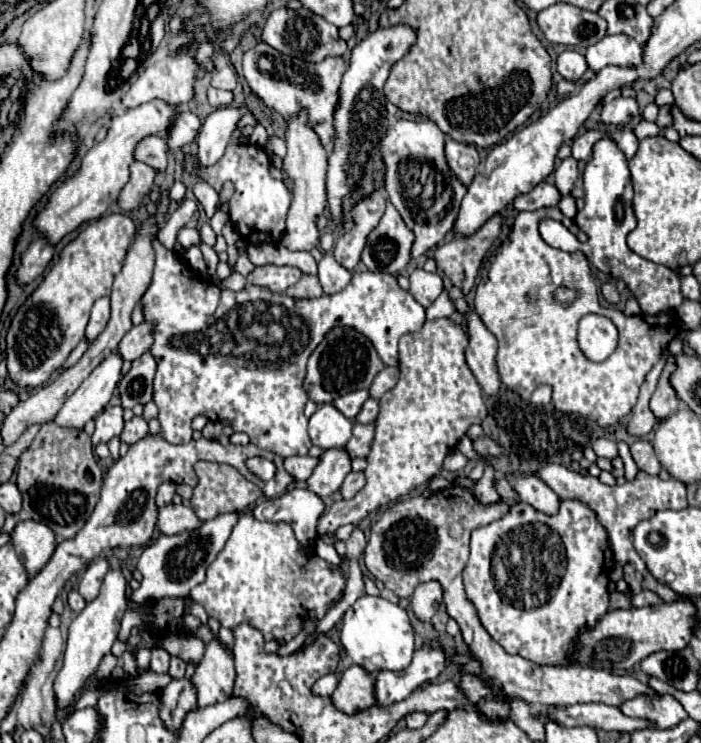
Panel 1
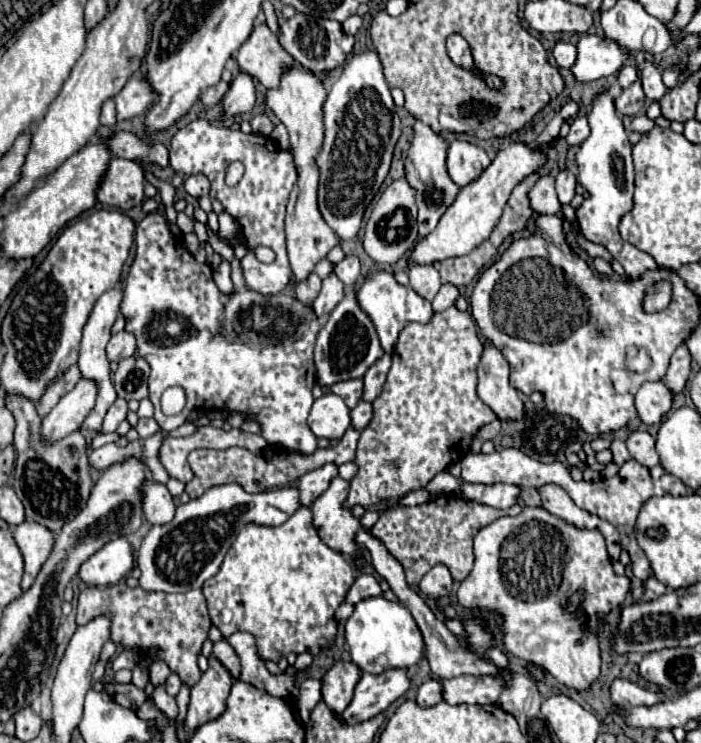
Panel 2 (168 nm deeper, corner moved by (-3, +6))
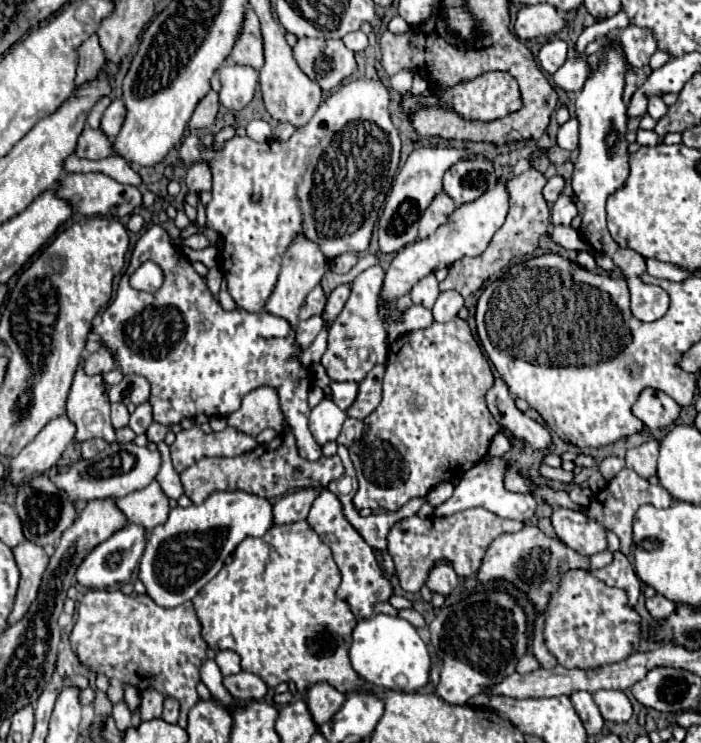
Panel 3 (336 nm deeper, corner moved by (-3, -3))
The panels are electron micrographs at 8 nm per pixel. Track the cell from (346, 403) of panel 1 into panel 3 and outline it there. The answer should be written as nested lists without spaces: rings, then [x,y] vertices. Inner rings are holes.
[[[330,383],[330,389],[332,389],[332,401],[344,411],[356,401],[358,395],[356,383]]]

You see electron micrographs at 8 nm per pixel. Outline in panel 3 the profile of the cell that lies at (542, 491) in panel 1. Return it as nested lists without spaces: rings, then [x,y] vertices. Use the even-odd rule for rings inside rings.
[[[556,507],[552,511],[552,525],[556,535],[572,549],[584,555],[594,555],[608,547],[606,529],[584,513]]]

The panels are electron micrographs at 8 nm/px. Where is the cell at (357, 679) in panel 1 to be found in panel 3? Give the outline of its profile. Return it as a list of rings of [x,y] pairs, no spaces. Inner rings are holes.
[[[324,681],[310,687],[306,701],[316,725],[324,725],[324,721],[328,721],[334,713],[340,711],[340,705],[344,705],[346,701],[346,693],[334,689],[330,683]]]

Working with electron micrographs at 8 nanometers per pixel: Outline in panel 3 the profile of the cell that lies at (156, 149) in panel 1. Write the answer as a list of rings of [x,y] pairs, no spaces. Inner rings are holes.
[[[86,127],[84,133],[78,139],[76,155],[82,157],[82,159],[104,159],[104,157],[112,157],[114,155],[114,143],[108,137],[104,137],[104,133]]]

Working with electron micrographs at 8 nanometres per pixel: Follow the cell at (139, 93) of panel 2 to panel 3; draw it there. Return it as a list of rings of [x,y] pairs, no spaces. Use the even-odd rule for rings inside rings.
[[[116,99],[112,101],[112,105],[106,109],[104,117],[102,117],[102,123],[100,123],[100,129],[110,137],[110,139],[116,139],[116,135],[120,133],[120,127],[124,123],[124,101],[122,99]]]

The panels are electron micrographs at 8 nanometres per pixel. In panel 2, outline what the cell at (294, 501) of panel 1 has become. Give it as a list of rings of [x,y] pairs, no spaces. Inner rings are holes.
[[[236,482],[212,486],[202,494],[202,498],[194,498],[188,504],[178,504],[172,522],[152,526],[148,530],[138,550],[142,570],[140,586],[144,590],[158,592],[188,592],[202,588],[202,584],[220,570],[222,560],[240,528],[248,522],[260,526],[280,526],[298,508],[298,492],[292,486],[260,494],[250,494]]]

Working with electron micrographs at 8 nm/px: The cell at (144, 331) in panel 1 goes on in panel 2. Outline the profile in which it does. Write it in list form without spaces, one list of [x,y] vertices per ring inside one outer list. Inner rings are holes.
[[[124,330],[114,334],[106,346],[106,358],[110,362],[120,362],[122,358],[128,358],[134,354],[136,354],[136,338]]]

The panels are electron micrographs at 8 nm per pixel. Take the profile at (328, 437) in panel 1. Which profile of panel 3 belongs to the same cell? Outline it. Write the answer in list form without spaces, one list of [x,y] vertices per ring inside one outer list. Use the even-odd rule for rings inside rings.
[[[330,399],[320,401],[310,413],[310,431],[316,439],[316,443],[322,447],[330,441],[336,441],[344,419],[346,419],[346,411],[342,411]]]

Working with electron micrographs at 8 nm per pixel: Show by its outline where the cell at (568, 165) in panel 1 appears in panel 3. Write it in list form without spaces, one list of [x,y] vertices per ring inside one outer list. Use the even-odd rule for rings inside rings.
[[[562,193],[562,195],[556,199],[556,203],[552,205],[550,213],[552,213],[552,223],[554,223],[554,225],[568,225],[568,223],[576,217],[578,209],[576,209],[574,199],[572,199],[570,195]]]

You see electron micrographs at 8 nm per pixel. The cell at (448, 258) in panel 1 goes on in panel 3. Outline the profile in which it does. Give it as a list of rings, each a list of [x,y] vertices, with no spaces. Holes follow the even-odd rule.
[[[528,169],[518,177],[512,177],[508,181],[508,193],[510,193],[510,211],[504,221],[504,225],[496,231],[494,239],[490,241],[488,249],[478,255],[478,257],[464,257],[456,261],[448,269],[448,277],[440,283],[440,291],[454,289],[462,297],[472,295],[478,291],[490,277],[494,277],[498,271],[502,271],[514,257],[518,255],[530,255],[538,247],[538,239],[546,233],[548,229],[548,203],[542,197],[542,189],[546,185],[546,177],[536,171]]]

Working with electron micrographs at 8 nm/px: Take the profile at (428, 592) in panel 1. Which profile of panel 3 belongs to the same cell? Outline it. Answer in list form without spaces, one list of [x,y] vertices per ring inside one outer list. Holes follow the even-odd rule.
[[[436,565],[426,579],[426,587],[432,593],[440,593],[440,595],[448,595],[456,585],[458,585],[458,575],[448,565]]]

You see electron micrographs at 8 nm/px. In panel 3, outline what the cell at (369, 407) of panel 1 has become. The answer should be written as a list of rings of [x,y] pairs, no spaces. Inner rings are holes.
[[[348,417],[342,425],[342,431],[340,431],[340,437],[338,437],[336,443],[344,445],[344,447],[350,447],[352,443],[356,443],[362,437],[362,431],[364,431],[364,423],[360,419]]]

